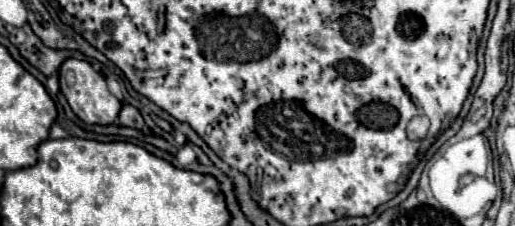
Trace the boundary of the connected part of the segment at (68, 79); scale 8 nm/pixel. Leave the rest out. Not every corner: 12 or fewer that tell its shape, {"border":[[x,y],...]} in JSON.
{"border":[[67,58],[59,86],[87,124],[117,124],[121,102],[85,60]]}

